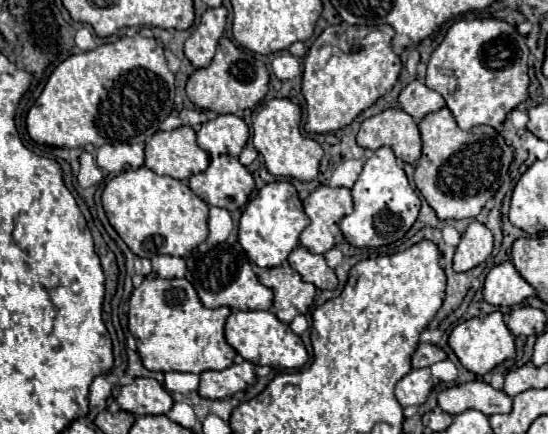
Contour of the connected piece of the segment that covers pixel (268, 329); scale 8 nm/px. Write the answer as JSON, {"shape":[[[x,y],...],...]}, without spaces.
{"shape":[[[233,312],[225,324],[225,338],[227,342],[241,354],[247,362],[271,368],[301,368],[307,362],[307,350],[297,334],[291,328],[277,320],[271,312]]]}

